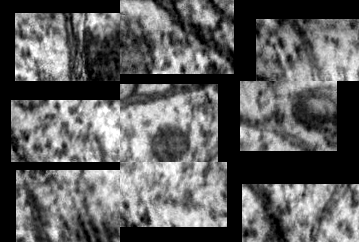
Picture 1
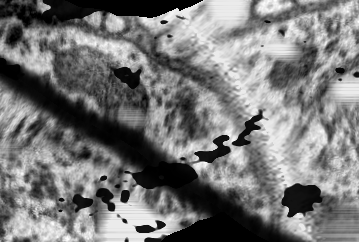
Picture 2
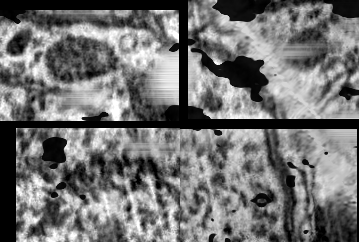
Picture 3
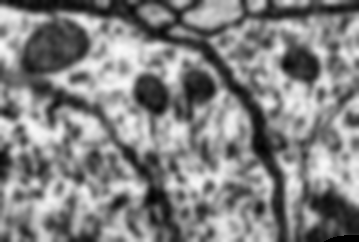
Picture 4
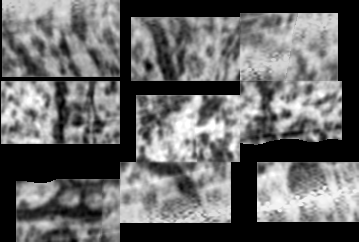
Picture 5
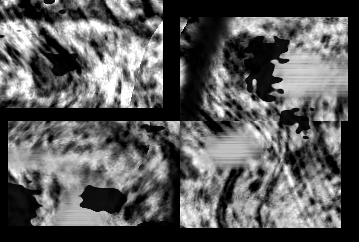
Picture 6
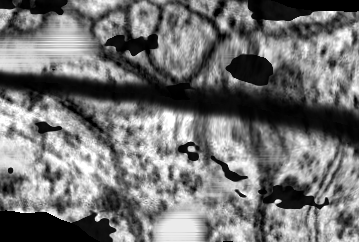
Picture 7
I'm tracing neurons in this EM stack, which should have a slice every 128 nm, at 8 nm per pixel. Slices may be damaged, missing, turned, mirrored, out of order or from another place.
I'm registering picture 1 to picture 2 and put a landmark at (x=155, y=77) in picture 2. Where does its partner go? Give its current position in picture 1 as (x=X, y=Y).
(x=164, y=39)

